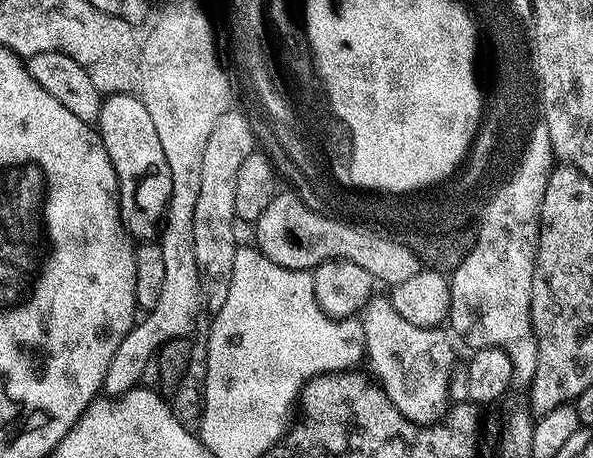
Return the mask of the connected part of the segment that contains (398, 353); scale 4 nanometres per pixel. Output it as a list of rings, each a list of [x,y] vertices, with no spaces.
[[[373,297],[362,312],[364,349],[367,362],[372,362],[375,376],[386,397],[406,418],[415,423],[434,423],[443,418],[450,406],[448,382],[452,379],[452,343],[435,327],[410,325],[394,309],[391,298]]]

